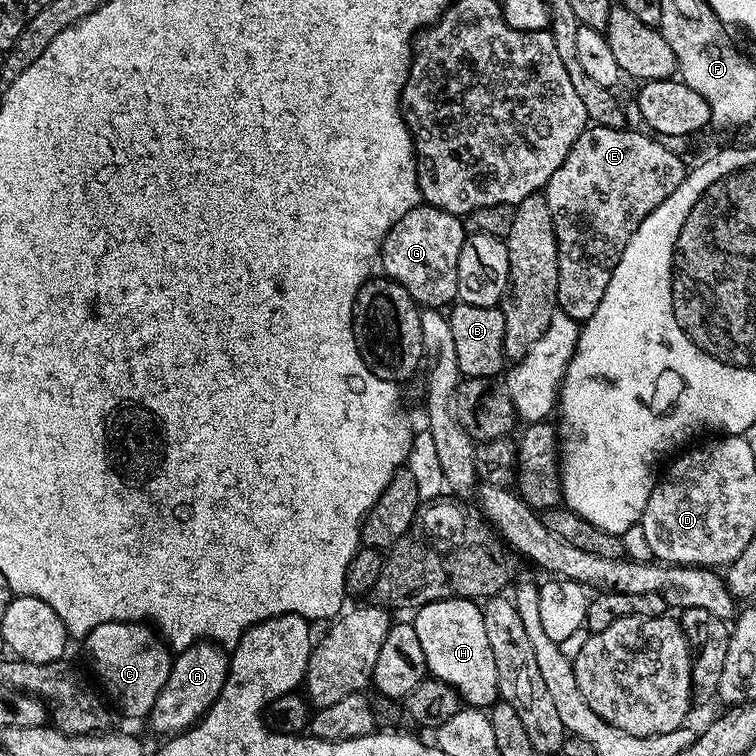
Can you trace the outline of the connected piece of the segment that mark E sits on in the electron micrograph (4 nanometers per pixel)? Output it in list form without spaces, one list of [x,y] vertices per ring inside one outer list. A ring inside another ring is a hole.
[[[592,124],[585,128],[582,134],[578,134],[578,142],[574,142],[574,146],[570,146],[570,154],[566,154],[566,162],[562,162],[562,166],[558,166],[558,170],[554,170],[554,174],[550,174],[548,185],[542,190],[542,195],[550,206],[550,214],[554,222],[556,245],[558,246],[558,294],[556,295],[556,302],[559,311],[566,313],[566,315],[574,318],[577,322],[583,322],[591,318],[594,310],[598,310],[598,302],[602,302],[602,294],[604,292],[600,289],[600,272],[606,272],[610,276],[614,274],[614,270],[622,258],[622,250],[626,250],[626,246],[633,234],[638,230],[638,226],[642,226],[644,219],[655,208],[662,206],[662,202],[666,202],[666,198],[670,198],[670,194],[674,194],[676,185],[681,184],[686,175],[686,167],[684,168],[683,162],[680,161],[682,159],[681,153],[670,148],[663,139],[657,138],[647,131],[644,131],[645,133],[628,131],[627,127],[607,128],[601,124]],[[600,256],[612,256],[612,264],[600,264]]]

